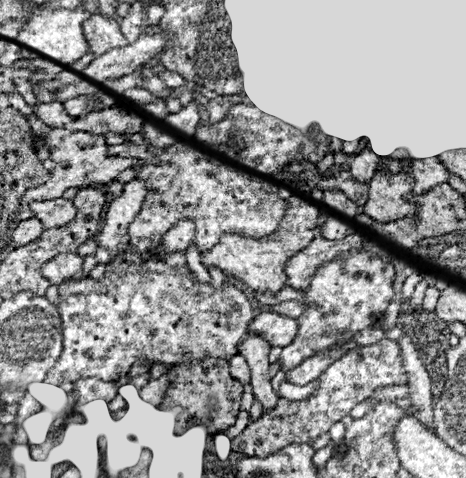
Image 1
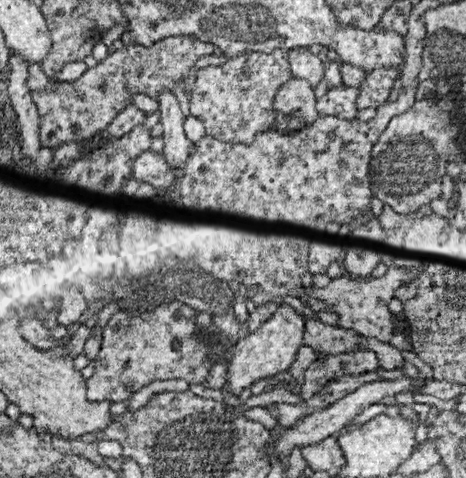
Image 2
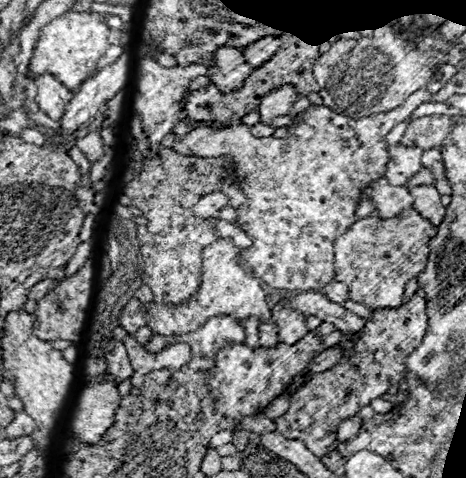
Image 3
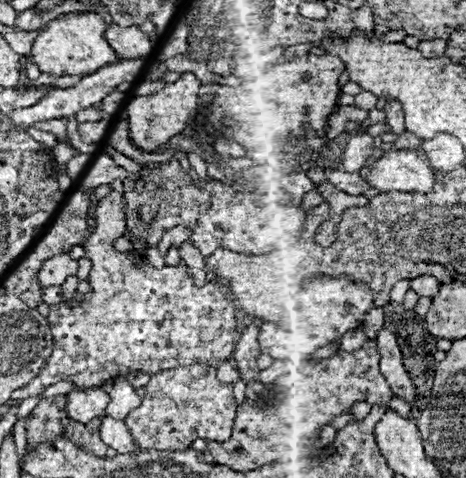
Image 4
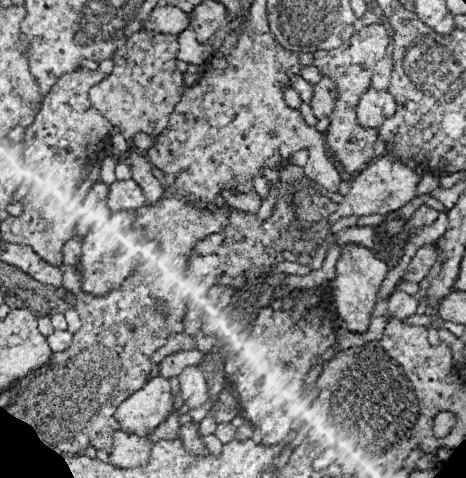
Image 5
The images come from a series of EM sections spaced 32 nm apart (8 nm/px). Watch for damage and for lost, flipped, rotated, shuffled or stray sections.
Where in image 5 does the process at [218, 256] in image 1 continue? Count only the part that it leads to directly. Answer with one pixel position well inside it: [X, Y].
[178, 227]

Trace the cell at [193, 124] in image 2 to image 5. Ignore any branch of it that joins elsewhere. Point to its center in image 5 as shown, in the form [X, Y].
[144, 142]

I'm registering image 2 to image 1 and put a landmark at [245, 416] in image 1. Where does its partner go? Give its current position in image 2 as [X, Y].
[189, 77]

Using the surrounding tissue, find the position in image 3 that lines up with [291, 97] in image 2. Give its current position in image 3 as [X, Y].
[394, 208]

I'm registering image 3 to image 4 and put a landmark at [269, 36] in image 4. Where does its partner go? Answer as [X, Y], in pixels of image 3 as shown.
[28, 267]

